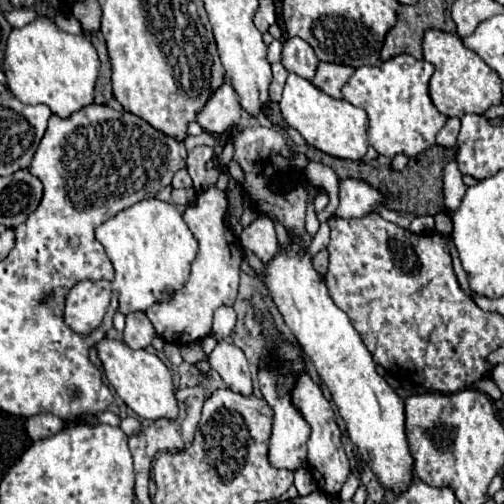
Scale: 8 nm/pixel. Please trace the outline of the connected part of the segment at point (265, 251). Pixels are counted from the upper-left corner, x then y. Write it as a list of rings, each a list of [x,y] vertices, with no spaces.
[[[263,214],[241,232],[241,244],[245,250],[251,250],[263,264],[275,258],[279,252],[279,242],[275,236],[275,224],[271,218],[265,218]]]

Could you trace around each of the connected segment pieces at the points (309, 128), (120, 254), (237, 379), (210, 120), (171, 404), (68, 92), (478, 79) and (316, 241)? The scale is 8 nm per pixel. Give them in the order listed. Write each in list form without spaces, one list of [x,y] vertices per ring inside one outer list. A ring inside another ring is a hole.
[[[289,74],[279,106],[285,122],[299,130],[299,134],[305,138],[309,146],[315,146],[317,150],[343,160],[361,160],[365,156],[369,148],[369,120],[363,108],[357,108],[347,100],[335,100],[325,92],[317,90],[309,80],[297,78],[295,74]]]
[[[147,198],[109,218],[95,230],[115,268],[113,288],[119,290],[119,312],[145,312],[155,302],[171,300],[187,282],[189,268],[197,256],[197,240],[175,206]]]
[[[219,342],[217,348],[209,354],[209,364],[215,372],[219,372],[229,390],[241,396],[253,396],[249,364],[245,354],[237,346]]]
[[[223,82],[197,112],[197,122],[205,132],[221,136],[233,126],[237,126],[241,109],[235,88],[231,86],[231,82]]]
[[[105,338],[103,342],[97,344],[99,358],[105,368],[105,376],[115,388],[117,396],[139,416],[145,420],[177,420],[179,416],[179,406],[175,398],[175,386],[171,372],[167,366],[155,356],[149,354],[147,350],[129,350],[121,340],[109,340]]]
[[[45,16],[25,28],[11,30],[3,60],[7,86],[13,96],[25,104],[47,104],[59,118],[69,118],[73,112],[93,104],[99,66],[99,56],[85,36],[61,32]]]
[[[427,30],[423,36],[423,56],[435,66],[429,82],[429,96],[441,114],[461,118],[463,114],[483,114],[487,108],[501,104],[503,80],[473,50],[467,50],[461,38],[441,30]]]
[[[321,222],[321,228],[319,228],[319,232],[313,236],[313,242],[311,242],[311,246],[309,246],[311,258],[315,258],[317,252],[325,250],[327,244],[329,244],[329,226],[327,226],[327,222]]]

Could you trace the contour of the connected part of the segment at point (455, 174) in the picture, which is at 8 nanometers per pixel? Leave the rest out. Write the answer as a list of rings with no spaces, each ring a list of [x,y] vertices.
[[[451,160],[445,166],[443,182],[445,182],[445,186],[443,186],[445,188],[445,204],[447,204],[447,210],[451,214],[461,204],[461,198],[463,198],[463,194],[467,190],[467,186],[461,180],[461,172],[459,172],[459,166],[457,166],[455,160]]]

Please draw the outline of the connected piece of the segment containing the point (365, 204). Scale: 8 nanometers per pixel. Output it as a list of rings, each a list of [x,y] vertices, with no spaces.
[[[341,180],[339,182],[339,206],[335,216],[341,218],[361,218],[381,204],[383,196],[361,180]]]

